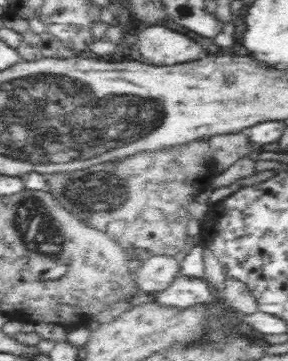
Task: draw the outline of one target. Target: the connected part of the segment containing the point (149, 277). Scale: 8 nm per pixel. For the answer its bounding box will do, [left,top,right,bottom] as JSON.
[134,255,179,295]

